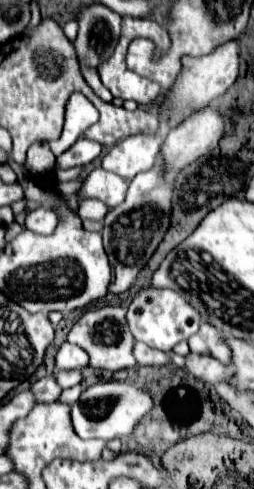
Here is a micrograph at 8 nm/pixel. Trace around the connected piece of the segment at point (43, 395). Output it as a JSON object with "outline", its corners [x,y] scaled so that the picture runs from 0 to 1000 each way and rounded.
{"outline":[[[173,769],[173,773],[142,777],[142,781],[118,789],[118,802],[142,810],[142,822],[189,826],[189,822],[220,822],[220,814],[228,814],[236,802],[244,802],[244,793],[213,781],[205,769]]]}

